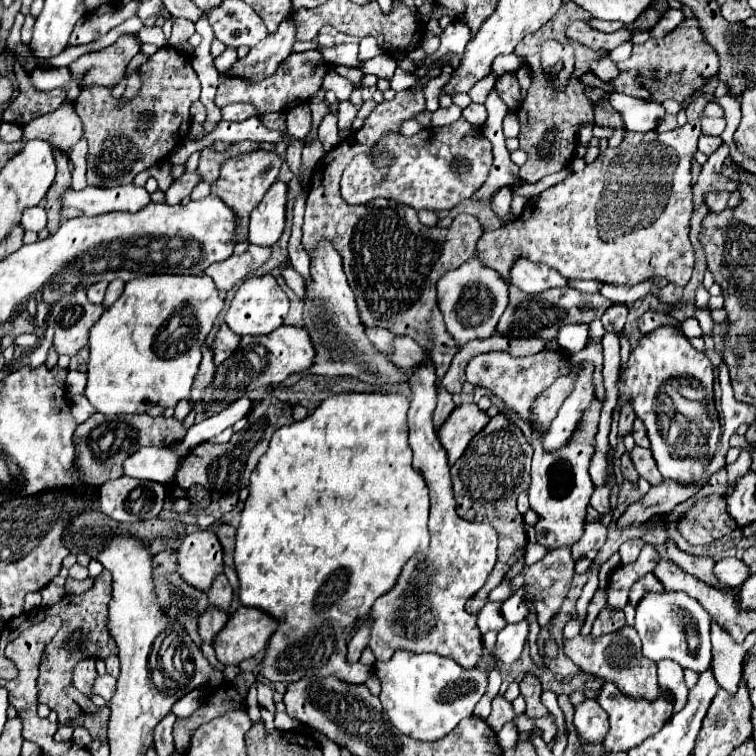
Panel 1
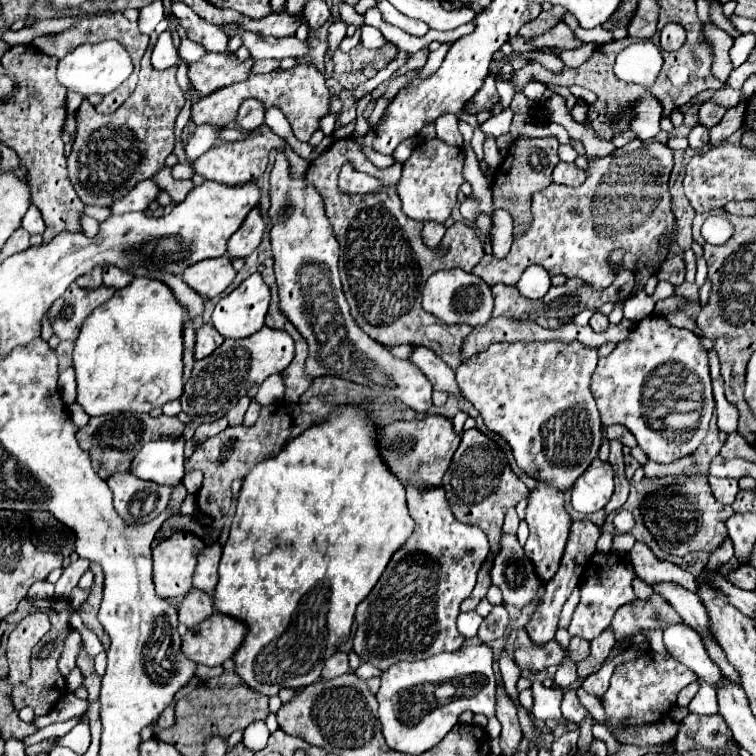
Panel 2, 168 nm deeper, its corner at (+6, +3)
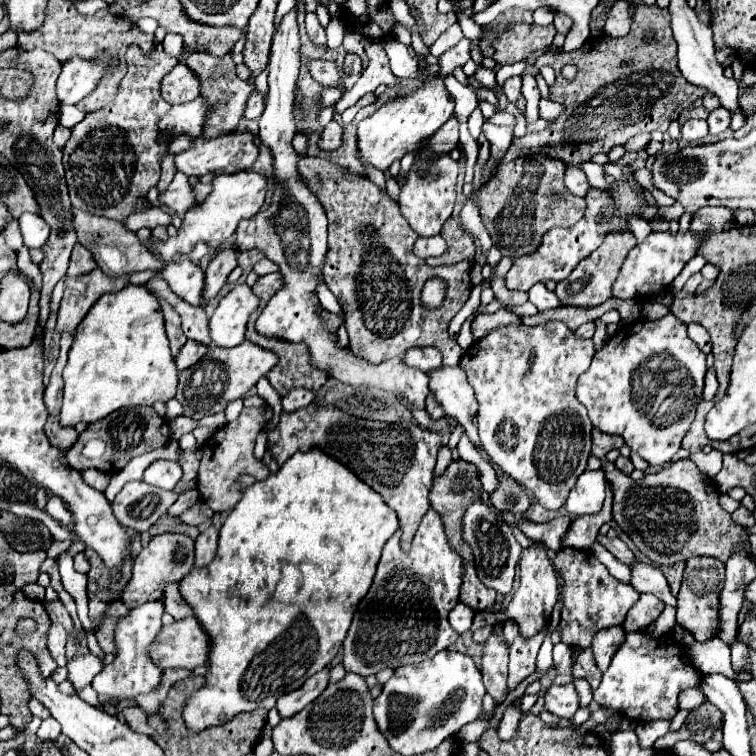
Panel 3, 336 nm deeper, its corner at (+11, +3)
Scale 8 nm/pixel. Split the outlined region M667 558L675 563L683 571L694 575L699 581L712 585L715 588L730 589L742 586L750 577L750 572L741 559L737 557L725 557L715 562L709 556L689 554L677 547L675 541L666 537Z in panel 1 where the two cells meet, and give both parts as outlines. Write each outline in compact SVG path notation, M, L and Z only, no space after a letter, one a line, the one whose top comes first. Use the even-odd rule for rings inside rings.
M669 537L666 539L666 555L672 563L683 568L686 573L694 575L699 581L707 583L707 585L712 585L715 588L723 587L714 577L715 559L709 558L709 556L686 553L677 547L673 539Z
M725 557L715 562L713 567L715 580L725 589L742 586L750 577L750 572L741 559L737 557Z

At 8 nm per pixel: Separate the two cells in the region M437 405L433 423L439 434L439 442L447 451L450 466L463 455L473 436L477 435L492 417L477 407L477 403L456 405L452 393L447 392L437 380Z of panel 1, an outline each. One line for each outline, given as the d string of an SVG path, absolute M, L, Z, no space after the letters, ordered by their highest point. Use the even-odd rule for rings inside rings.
M437 380L437 405L435 412L433 413L433 423L436 428L442 426L442 423L446 423L447 419L451 415L455 407L458 407L456 403L453 402L452 393L447 392L440 384L440 380Z
M477 403L459 404L446 423L437 428L439 442L447 451L450 466L463 455L473 436L477 435L492 417L477 407Z

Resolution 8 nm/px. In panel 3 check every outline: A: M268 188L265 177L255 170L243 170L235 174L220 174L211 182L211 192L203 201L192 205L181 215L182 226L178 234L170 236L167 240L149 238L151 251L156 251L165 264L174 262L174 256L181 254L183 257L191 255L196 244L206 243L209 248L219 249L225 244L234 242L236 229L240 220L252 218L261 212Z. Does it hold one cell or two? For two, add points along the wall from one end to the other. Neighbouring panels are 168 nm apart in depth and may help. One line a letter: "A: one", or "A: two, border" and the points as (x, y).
A: one

